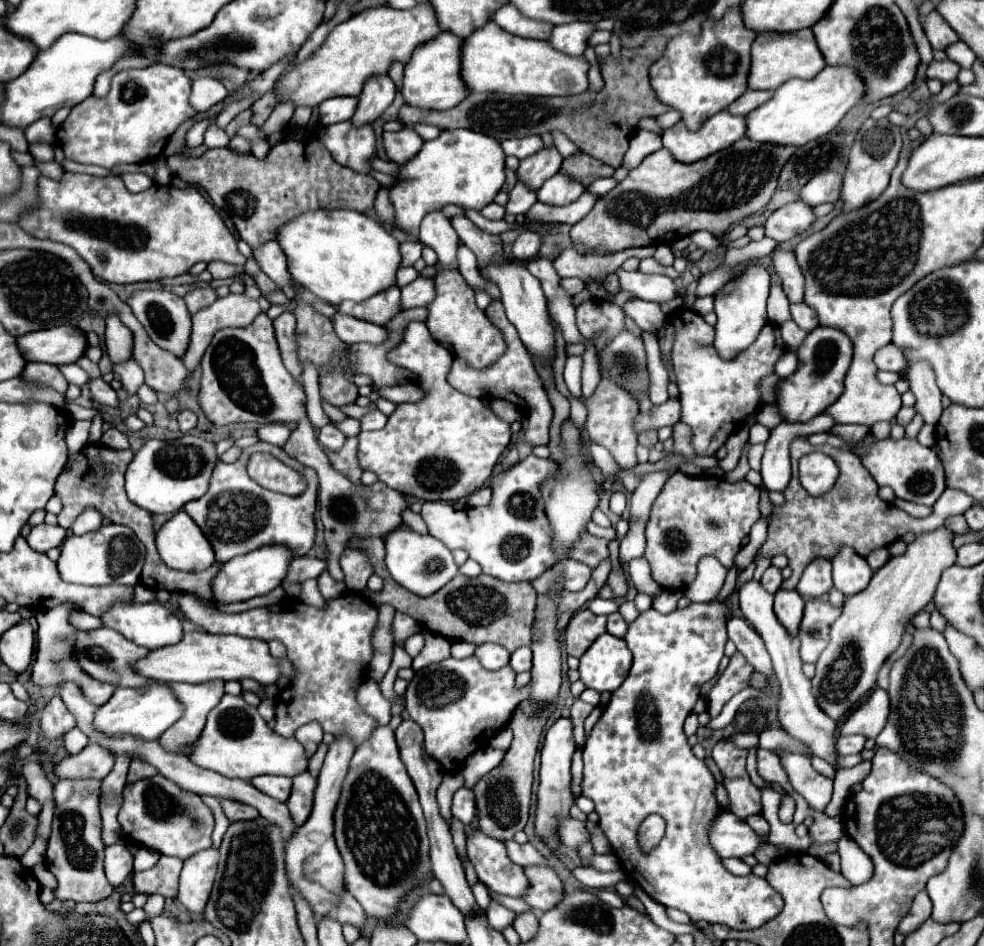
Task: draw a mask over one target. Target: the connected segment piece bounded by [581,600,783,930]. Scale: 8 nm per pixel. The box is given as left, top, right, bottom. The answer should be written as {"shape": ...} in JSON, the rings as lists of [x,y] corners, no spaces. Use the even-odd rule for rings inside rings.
{"shape":[[[717,600],[709,604],[691,604],[671,614],[659,614],[657,610],[649,608],[629,624],[625,642],[633,652],[633,666],[621,688],[611,694],[605,712],[593,726],[583,746],[585,768],[581,794],[595,802],[599,828],[607,836],[629,880],[641,886],[655,902],[667,908],[679,908],[695,922],[705,920],[709,924],[725,924],[733,930],[755,930],[783,910],[783,898],[767,884],[765,878],[755,874],[735,876],[727,872],[719,856],[715,856],[715,850],[707,840],[707,828],[719,814],[719,804],[713,794],[715,778],[705,762],[693,756],[687,736],[683,734],[683,722],[699,698],[701,684],[715,676],[723,658],[727,642],[725,624],[727,610]],[[649,814],[663,816],[667,822],[667,832],[651,852],[643,852],[637,840],[637,830]]]}

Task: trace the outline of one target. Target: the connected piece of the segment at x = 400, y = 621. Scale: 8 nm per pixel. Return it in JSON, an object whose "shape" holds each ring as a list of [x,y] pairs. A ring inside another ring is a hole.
{"shape":[[[395,612],[393,626],[391,626],[391,634],[393,634],[395,646],[403,644],[409,636],[417,634],[417,628],[419,628],[419,624],[415,620],[411,620],[411,616],[407,616],[403,612]]]}

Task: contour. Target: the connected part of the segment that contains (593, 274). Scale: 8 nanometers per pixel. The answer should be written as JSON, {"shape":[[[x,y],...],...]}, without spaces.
{"shape":[[[644,246],[629,248],[617,254],[607,254],[607,256],[585,256],[579,254],[575,248],[567,248],[555,262],[555,270],[559,272],[561,278],[577,276],[583,282],[603,282],[603,278],[611,272],[615,272],[627,258],[637,257],[640,260],[652,257],[656,246]]]}

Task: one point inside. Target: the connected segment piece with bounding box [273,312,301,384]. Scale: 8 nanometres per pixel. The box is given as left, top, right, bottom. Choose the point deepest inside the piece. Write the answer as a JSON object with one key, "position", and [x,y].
{"position":[284,325]}

